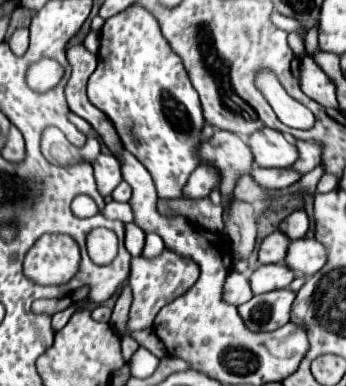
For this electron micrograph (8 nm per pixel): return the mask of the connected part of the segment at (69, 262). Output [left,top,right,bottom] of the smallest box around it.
[24,234,80,284]

